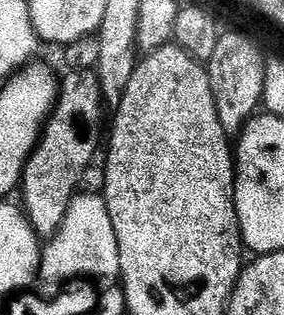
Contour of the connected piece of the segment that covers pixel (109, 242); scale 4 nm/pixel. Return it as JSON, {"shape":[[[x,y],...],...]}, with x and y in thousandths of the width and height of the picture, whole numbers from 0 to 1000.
{"shape":[[[275,610],[243,641],[229,692],[197,740],[169,756],[162,784],[137,816],[137,867],[173,892],[218,886],[415,876],[412,762],[387,686],[377,683],[366,622]]]}

